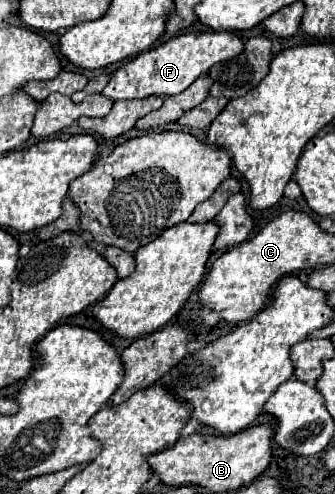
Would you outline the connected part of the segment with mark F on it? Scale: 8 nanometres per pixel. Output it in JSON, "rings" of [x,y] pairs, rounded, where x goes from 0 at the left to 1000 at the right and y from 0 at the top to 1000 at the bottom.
{"rings":[[[564,65],[504,77],[499,85],[445,97],[367,130],[307,178],[307,194],[331,202],[391,202],[433,198],[451,190],[469,194],[516,194],[540,190],[564,178],[600,150],[618,150],[624,138],[660,121],[690,121],[713,113],[725,97],[725,81],[701,65]]]}

